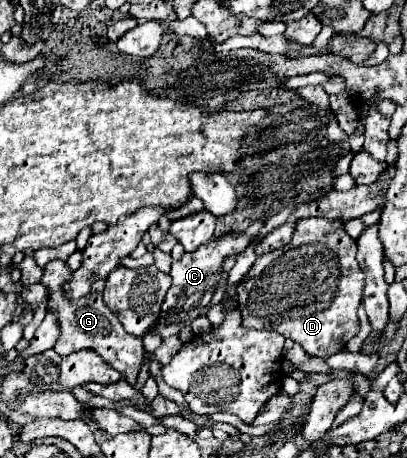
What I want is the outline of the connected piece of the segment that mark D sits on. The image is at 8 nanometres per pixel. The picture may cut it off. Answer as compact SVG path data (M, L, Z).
M304 218L298 222L296 232L288 246L260 256L246 280L238 286L238 304L244 316L246 328L278 330L284 338L298 342L310 356L328 358L348 344L360 330L358 306L362 302L364 272L356 262L356 242L344 232L342 222L330 222L324 218Z

